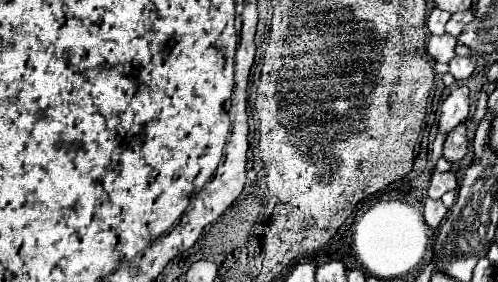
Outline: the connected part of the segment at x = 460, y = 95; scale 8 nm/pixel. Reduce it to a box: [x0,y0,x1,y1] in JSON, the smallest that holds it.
[440,87,470,133]

